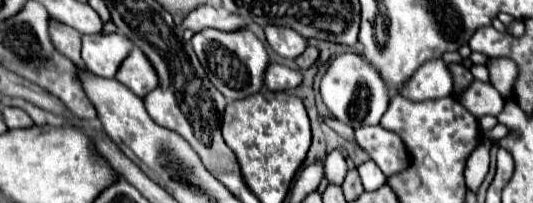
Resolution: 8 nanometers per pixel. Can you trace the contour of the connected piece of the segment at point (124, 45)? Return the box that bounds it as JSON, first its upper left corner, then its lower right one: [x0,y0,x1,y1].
[82,33,132,77]

